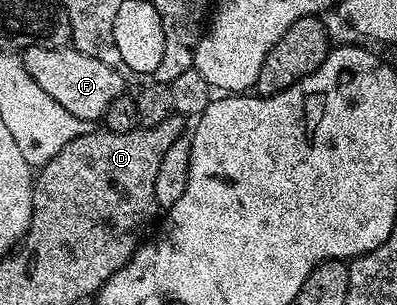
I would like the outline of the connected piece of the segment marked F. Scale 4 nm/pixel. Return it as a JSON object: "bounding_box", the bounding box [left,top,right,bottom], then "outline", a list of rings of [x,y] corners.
{"bounding_box":[22,46,126,123],"outline":[[[27,46],[22,51],[24,68],[38,84],[46,96],[58,100],[66,112],[78,116],[84,122],[95,123],[94,120],[103,119],[106,108],[110,108],[110,100],[119,94],[125,93],[126,80],[110,64],[102,64],[94,56],[86,56],[75,48],[61,48],[47,50],[41,46]]]}

